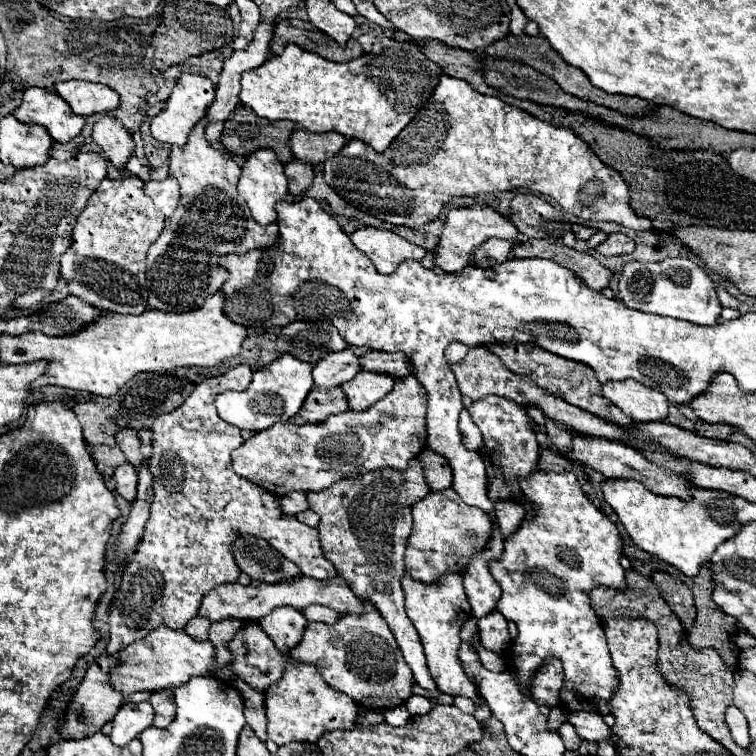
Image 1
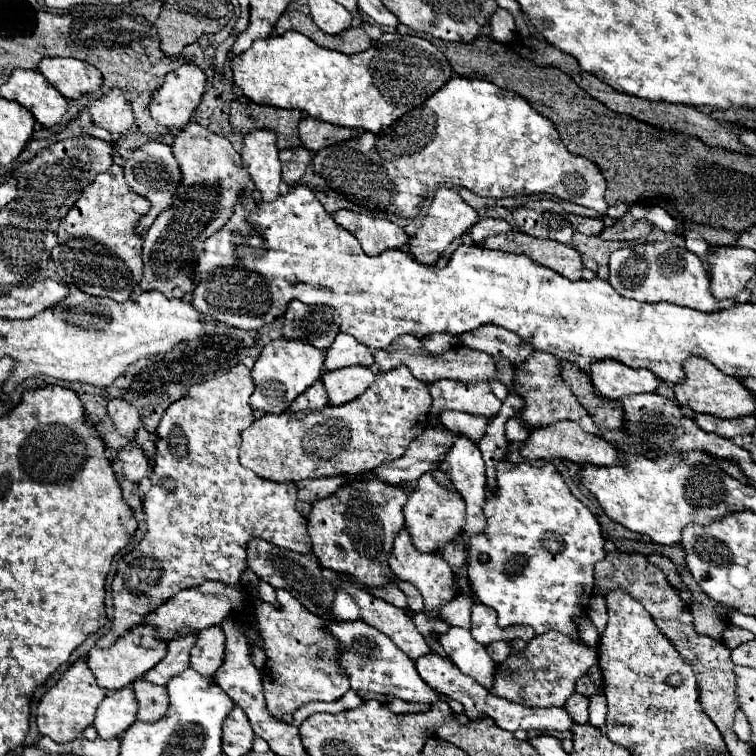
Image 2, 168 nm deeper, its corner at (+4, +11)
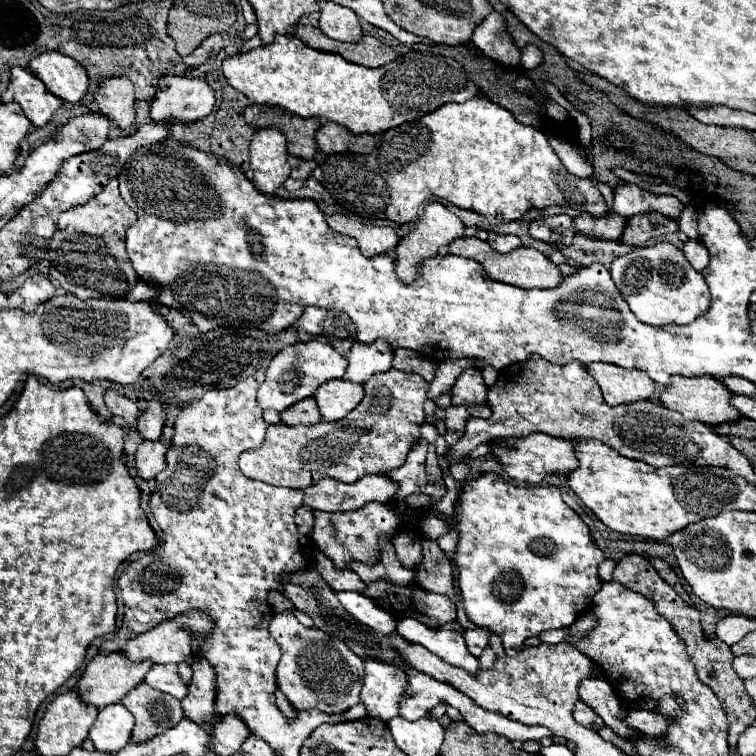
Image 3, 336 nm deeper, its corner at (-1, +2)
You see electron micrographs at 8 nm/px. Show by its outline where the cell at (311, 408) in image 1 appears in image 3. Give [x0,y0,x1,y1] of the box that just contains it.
[281,397,321,425]

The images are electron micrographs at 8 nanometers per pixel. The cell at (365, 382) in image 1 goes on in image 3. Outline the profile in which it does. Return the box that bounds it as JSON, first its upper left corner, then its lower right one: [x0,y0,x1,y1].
[317,379,365,421]

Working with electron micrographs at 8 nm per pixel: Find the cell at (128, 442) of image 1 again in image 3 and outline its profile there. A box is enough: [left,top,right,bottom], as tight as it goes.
[105,389,139,427]

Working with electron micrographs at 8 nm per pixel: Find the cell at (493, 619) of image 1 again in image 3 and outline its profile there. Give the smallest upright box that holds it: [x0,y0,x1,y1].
[465,627,491,657]

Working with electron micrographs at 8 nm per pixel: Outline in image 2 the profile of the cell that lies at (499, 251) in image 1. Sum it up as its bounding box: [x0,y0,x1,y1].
[470,218,512,240]

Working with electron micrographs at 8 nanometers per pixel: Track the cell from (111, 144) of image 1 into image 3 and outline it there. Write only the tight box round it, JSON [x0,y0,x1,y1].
[95,77,135,131]

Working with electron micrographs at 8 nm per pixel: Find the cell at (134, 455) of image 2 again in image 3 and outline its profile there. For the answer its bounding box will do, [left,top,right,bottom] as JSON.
[135,441,169,481]

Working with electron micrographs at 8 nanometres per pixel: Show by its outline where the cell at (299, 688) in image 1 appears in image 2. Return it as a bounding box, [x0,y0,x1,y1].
[256,590,350,718]

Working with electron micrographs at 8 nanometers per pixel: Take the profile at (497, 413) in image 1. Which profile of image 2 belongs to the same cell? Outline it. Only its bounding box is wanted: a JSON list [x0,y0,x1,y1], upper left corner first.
[430,380,502,424]

